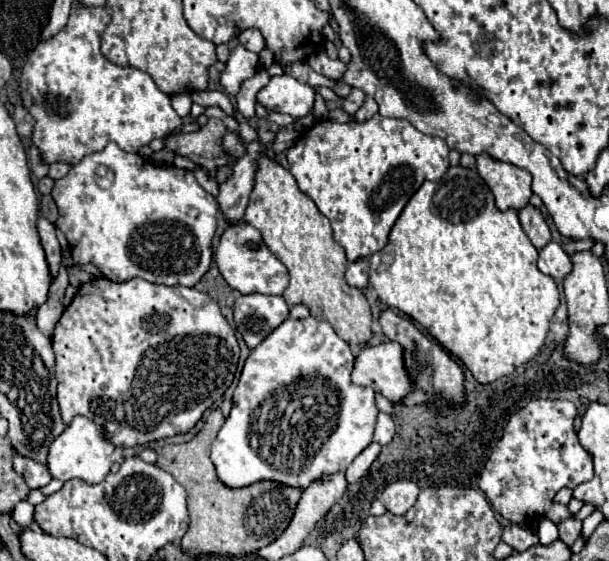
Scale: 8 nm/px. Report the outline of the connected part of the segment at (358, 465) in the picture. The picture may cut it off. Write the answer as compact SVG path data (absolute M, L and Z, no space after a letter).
M372 442L368 448L364 448L356 458L354 458L354 462L346 468L346 480L352 484L352 482L356 482L358 478L362 478L366 472L368 472L368 468L372 466L372 462L378 458L378 454L380 454L380 450L382 450L382 446L378 444L378 442Z

